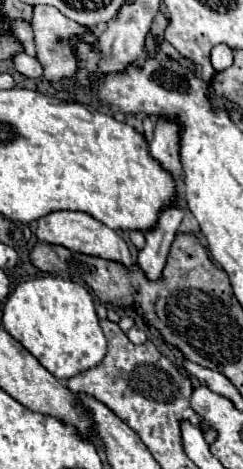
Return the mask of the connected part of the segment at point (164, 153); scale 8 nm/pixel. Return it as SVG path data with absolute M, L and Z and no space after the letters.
M158 117L154 139L150 141L150 153L158 159L176 179L180 179L180 123L176 119Z

